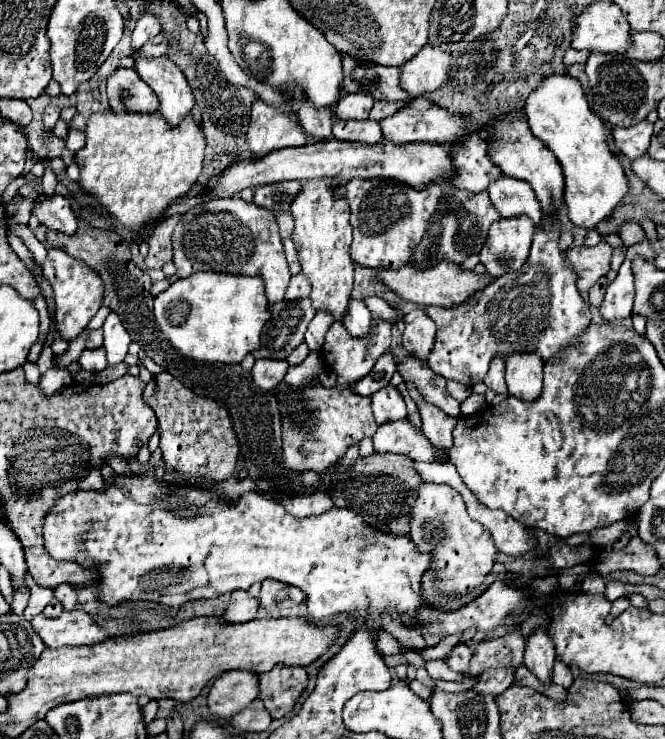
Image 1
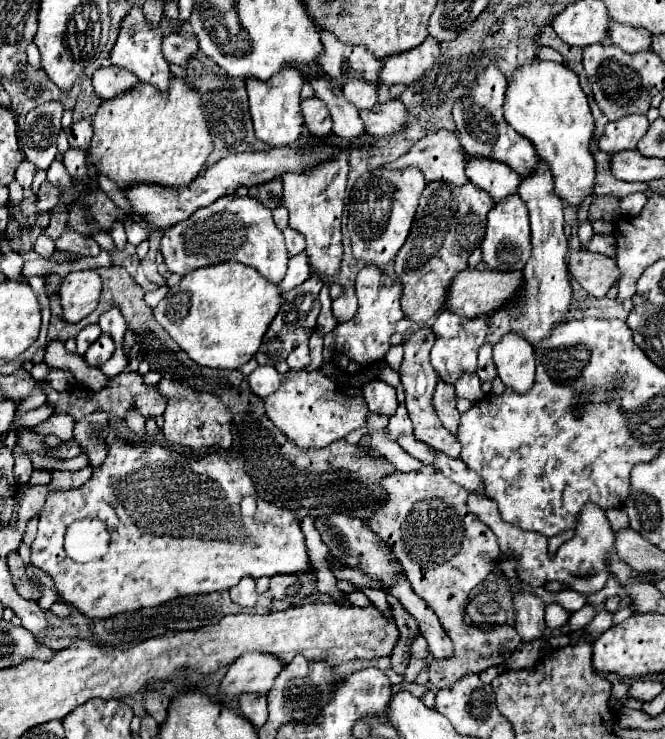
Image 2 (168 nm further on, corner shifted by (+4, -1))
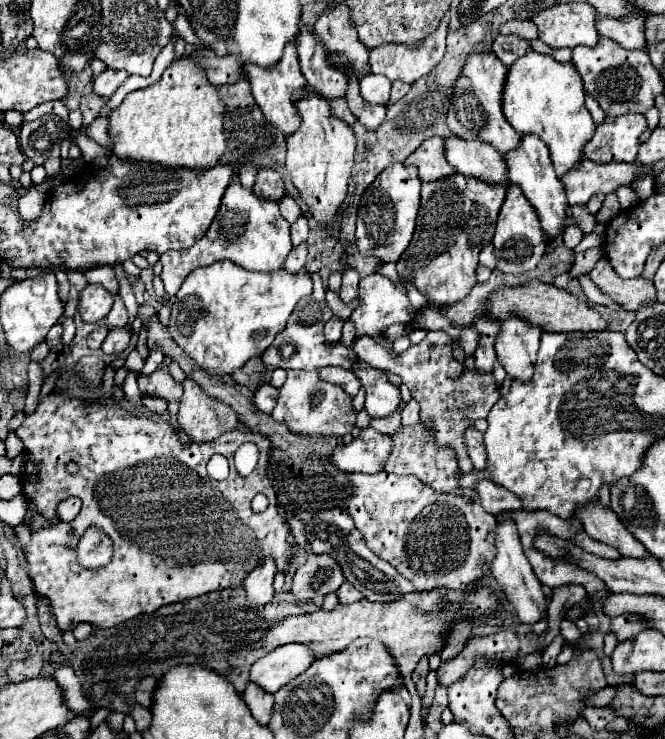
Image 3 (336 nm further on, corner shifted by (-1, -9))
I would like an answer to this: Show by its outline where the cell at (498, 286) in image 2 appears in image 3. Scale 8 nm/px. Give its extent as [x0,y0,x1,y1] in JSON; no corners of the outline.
[489,281,609,333]

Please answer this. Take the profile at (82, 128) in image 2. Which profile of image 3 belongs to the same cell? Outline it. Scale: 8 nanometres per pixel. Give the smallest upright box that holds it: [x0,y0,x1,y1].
[85,119,113,149]

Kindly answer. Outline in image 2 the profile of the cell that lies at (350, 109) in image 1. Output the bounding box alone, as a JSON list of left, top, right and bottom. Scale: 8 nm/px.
[342,79,378,111]

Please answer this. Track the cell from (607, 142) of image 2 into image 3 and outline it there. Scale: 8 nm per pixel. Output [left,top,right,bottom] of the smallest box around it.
[585,113,645,163]

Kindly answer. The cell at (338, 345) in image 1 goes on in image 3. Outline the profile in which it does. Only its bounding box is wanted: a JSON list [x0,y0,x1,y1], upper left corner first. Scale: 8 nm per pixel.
[349,273,417,347]

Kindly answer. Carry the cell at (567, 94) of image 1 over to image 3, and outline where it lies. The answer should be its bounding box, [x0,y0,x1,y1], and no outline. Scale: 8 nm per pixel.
[503,53,595,177]

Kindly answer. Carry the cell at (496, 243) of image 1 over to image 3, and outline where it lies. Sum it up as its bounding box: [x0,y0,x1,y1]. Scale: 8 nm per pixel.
[493,185,547,273]

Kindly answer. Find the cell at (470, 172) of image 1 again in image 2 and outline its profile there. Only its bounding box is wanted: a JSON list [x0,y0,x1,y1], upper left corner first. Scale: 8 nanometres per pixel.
[379,129,470,187]

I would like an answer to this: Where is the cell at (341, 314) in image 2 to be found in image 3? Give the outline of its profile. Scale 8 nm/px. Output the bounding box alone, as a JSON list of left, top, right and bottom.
[339,269,359,303]

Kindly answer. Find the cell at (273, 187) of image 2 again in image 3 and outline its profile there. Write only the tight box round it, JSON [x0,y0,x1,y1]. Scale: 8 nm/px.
[253,167,285,201]

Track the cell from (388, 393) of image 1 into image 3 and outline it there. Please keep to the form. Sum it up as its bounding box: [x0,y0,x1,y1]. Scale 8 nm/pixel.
[351,361,399,417]

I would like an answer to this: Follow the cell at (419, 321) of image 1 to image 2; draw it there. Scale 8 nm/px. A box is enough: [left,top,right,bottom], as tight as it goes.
[394,181,492,325]

